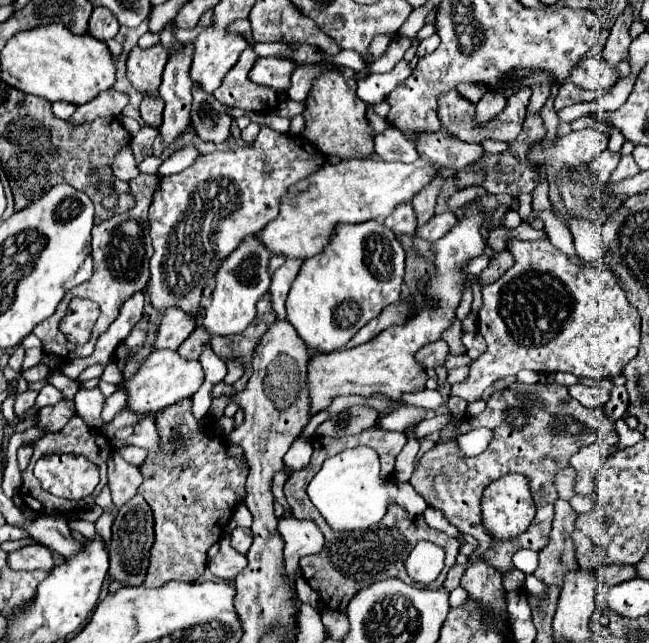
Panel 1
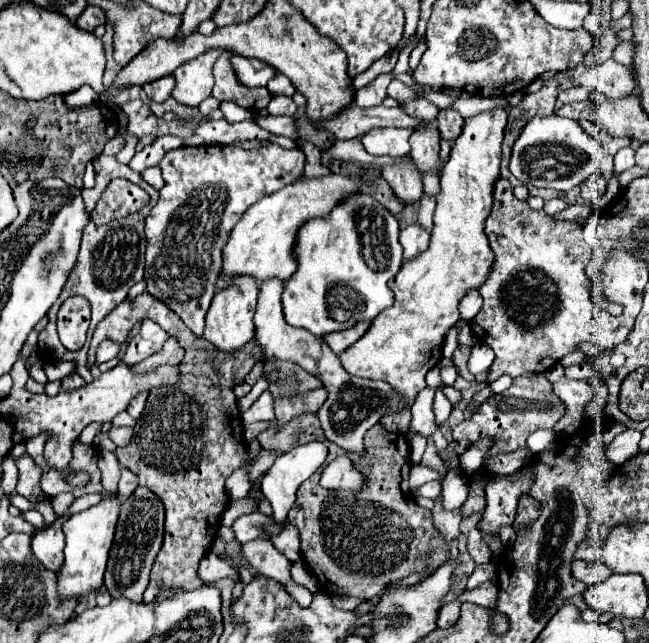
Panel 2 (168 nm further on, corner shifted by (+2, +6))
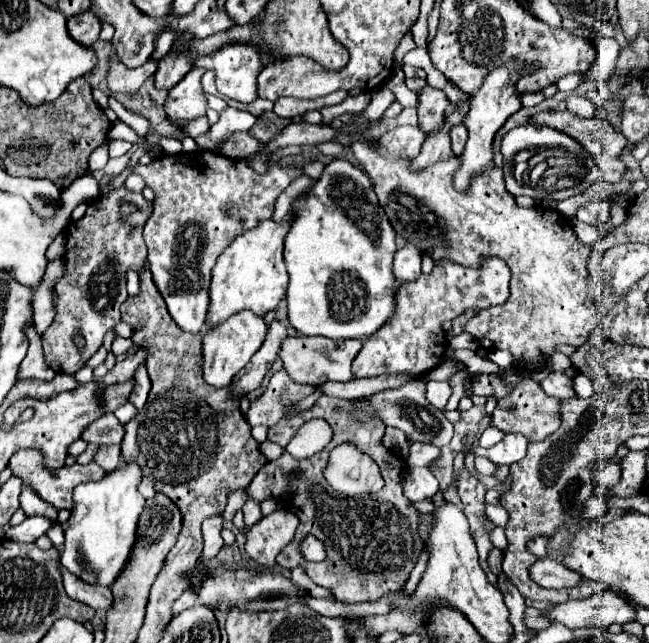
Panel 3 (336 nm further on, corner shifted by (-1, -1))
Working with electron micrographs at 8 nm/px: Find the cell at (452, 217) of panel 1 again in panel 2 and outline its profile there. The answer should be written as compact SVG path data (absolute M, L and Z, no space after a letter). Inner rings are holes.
M413 223L413 225L407 225L403 231L401 231L401 237L399 237L399 243L403 247L403 259L409 261L413 257L417 257L419 253L423 253L429 245L429 235L423 231L421 225Z

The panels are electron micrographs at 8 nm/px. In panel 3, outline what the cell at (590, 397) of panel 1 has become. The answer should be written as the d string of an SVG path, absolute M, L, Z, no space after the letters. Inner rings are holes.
M550 372L540 382L540 386L542 386L542 390L548 396L554 396L554 398L560 398L560 400L566 400L566 398L574 398L576 396L574 386L572 386L572 380L568 376L564 376L562 372Z

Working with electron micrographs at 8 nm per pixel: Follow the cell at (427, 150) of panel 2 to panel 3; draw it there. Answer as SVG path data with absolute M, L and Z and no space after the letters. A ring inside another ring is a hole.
M422 88L420 92L420 106L418 106L418 126L426 136L438 132L444 126L444 118L448 108L452 108L452 102L446 98L442 90L436 88Z

